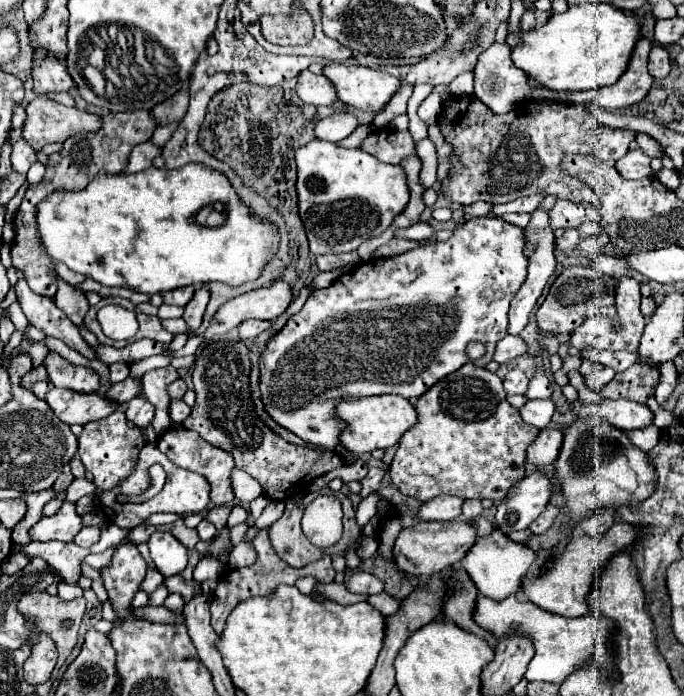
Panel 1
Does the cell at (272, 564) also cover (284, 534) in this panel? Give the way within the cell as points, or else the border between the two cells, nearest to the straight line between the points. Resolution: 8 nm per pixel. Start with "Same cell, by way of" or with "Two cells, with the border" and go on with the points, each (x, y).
Two cells, with the border (268, 530), (271, 546), (274, 548), (274, 551), (280, 556), (280, 559), (283, 559), (290, 567), (307, 567), (312, 563), (318, 562), (325, 552)

